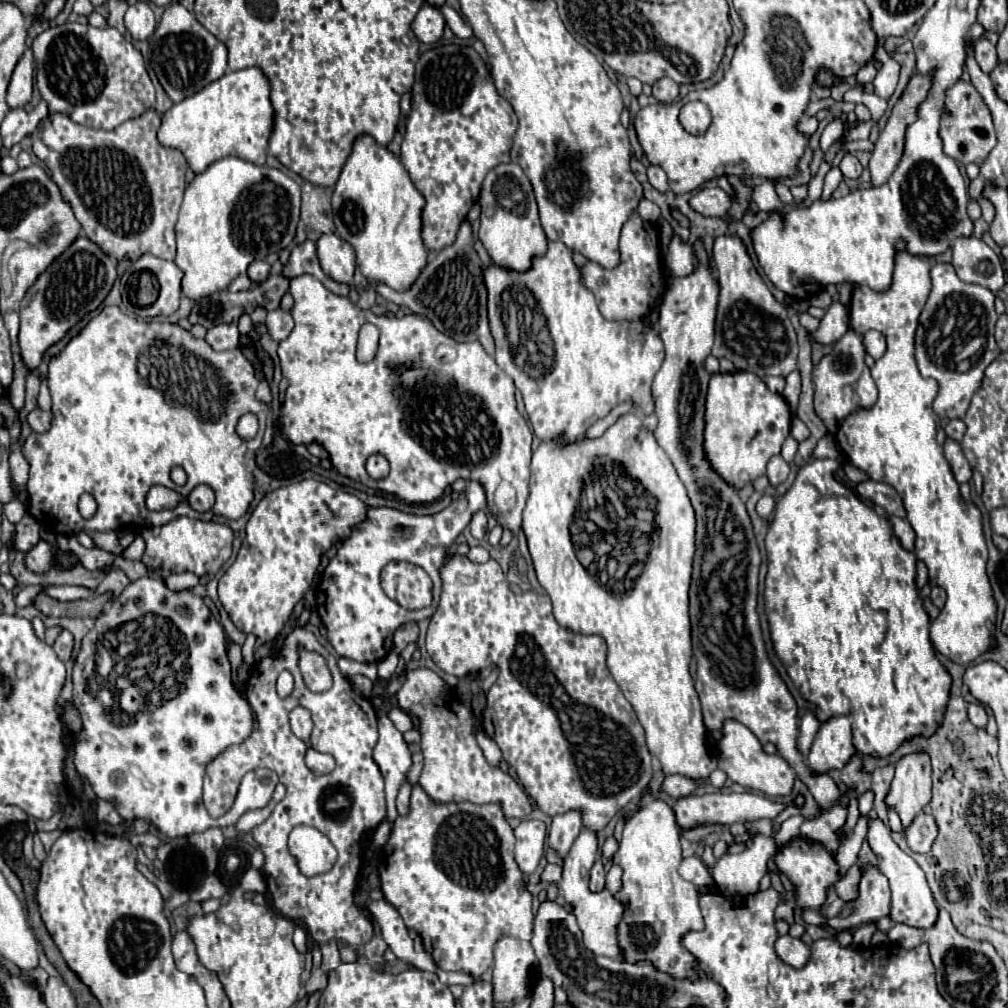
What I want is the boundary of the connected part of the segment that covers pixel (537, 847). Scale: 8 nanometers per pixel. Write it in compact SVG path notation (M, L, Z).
M521 820L521 824L515 828L515 862L519 864L521 872L529 876L535 872L547 838L547 826L541 820Z

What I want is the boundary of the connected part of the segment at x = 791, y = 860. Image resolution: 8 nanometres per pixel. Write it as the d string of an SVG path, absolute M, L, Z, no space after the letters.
M795 838L787 846L779 848L779 852L775 854L775 864L795 884L797 906L801 906L801 908L819 908L825 902L827 886L839 880L839 866L833 860L833 856L825 854L825 850L821 850L821 846L813 846L811 842L807 842L803 838Z

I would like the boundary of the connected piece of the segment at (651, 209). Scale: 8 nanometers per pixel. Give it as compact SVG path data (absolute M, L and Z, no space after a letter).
M645 198L641 200L637 212L639 212L639 216L641 216L643 220L647 220L647 222L657 222L657 218L661 216L661 210L657 208L657 204L653 204L653 202L645 200Z

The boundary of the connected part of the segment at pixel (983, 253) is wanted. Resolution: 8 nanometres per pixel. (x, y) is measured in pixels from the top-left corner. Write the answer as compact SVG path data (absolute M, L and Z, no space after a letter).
M957 238L953 242L953 268L963 282L979 284L997 292L1005 284L999 256L979 238Z

